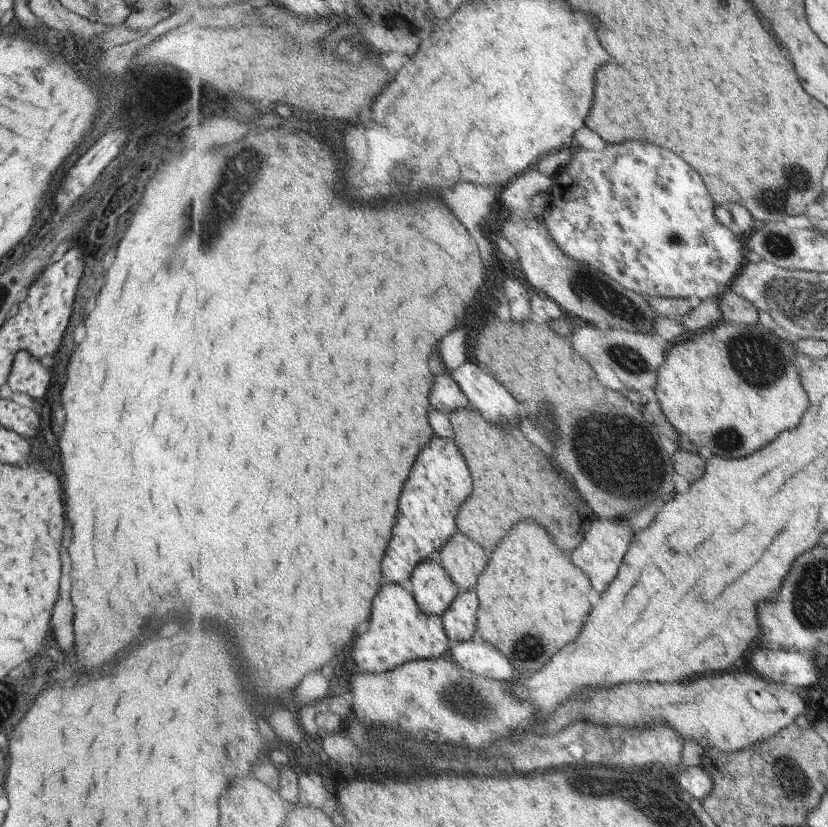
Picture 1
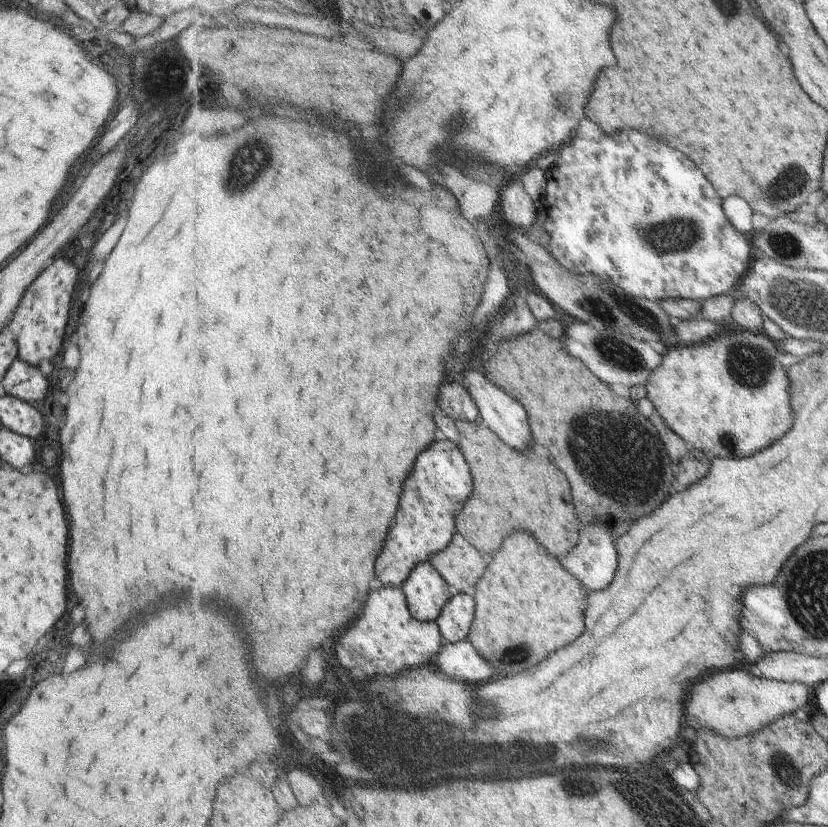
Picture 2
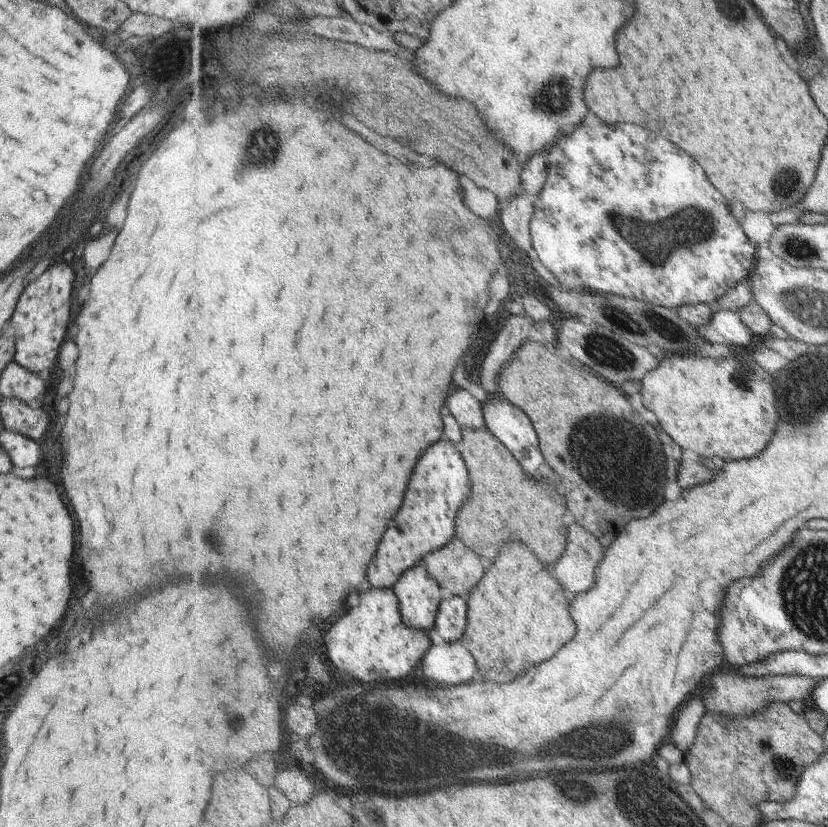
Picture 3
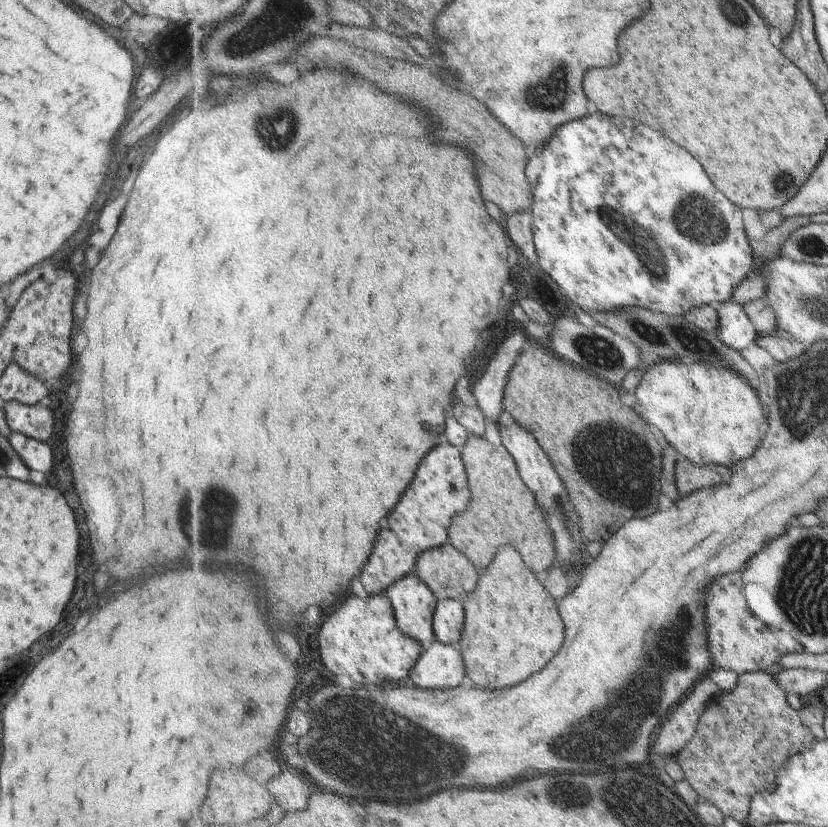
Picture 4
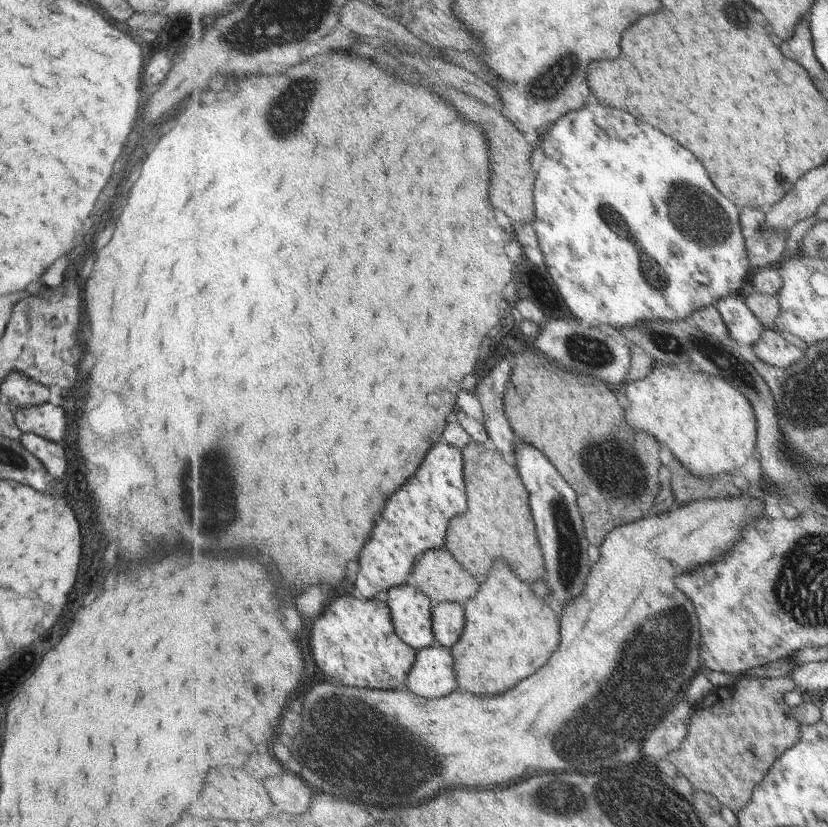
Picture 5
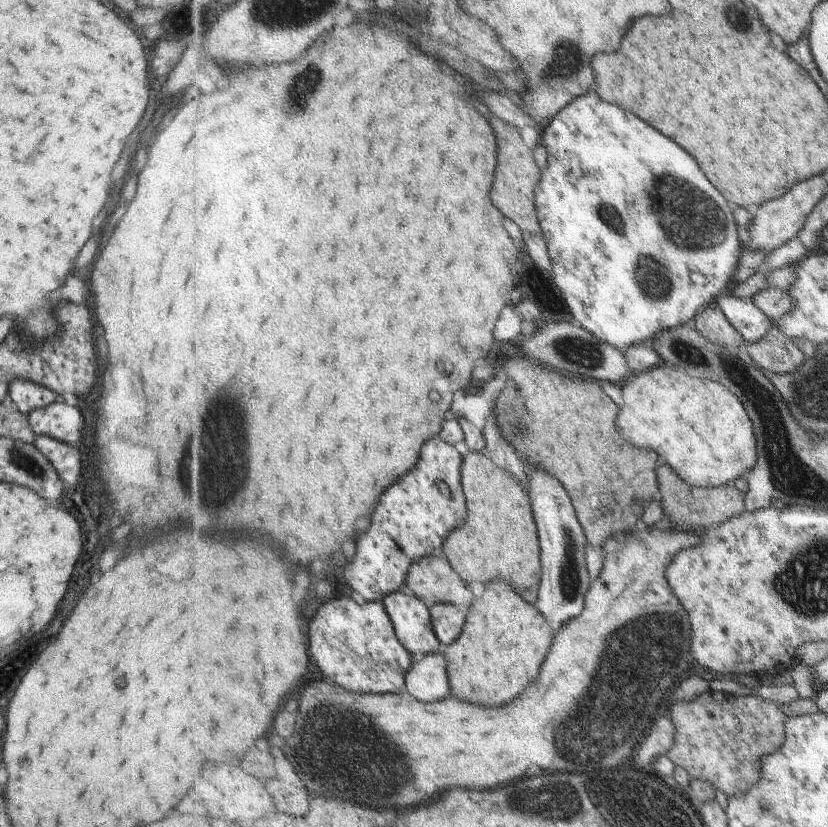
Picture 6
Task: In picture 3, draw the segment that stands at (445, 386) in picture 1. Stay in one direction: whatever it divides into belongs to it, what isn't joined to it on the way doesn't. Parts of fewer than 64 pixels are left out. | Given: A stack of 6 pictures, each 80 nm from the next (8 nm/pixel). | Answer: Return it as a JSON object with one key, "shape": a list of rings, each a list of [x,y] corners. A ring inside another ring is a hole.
{"shape":[[[457,386],[457,390],[451,390],[447,404],[451,414],[462,427],[474,429],[487,427],[480,396]]]}

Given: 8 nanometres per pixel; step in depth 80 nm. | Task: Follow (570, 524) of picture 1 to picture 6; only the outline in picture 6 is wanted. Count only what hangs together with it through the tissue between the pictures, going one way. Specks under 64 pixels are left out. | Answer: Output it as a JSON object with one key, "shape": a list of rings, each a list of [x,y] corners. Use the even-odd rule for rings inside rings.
{"shape":[[[469,450],[463,457],[462,485],[469,502],[469,518],[463,528],[455,528],[451,536],[447,536],[445,554],[449,556],[450,565],[459,570],[465,580],[490,583],[499,578],[513,583],[519,589],[537,589],[542,581],[542,547],[528,487],[509,469],[492,461],[487,452]]]}

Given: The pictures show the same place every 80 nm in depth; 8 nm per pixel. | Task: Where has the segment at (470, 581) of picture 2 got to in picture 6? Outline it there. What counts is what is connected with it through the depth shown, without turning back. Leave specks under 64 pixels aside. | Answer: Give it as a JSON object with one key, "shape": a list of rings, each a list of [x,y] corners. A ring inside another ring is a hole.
{"shape":[[[443,552],[415,561],[405,588],[411,589],[429,607],[439,603],[472,604],[475,600],[467,580],[457,574]]]}

